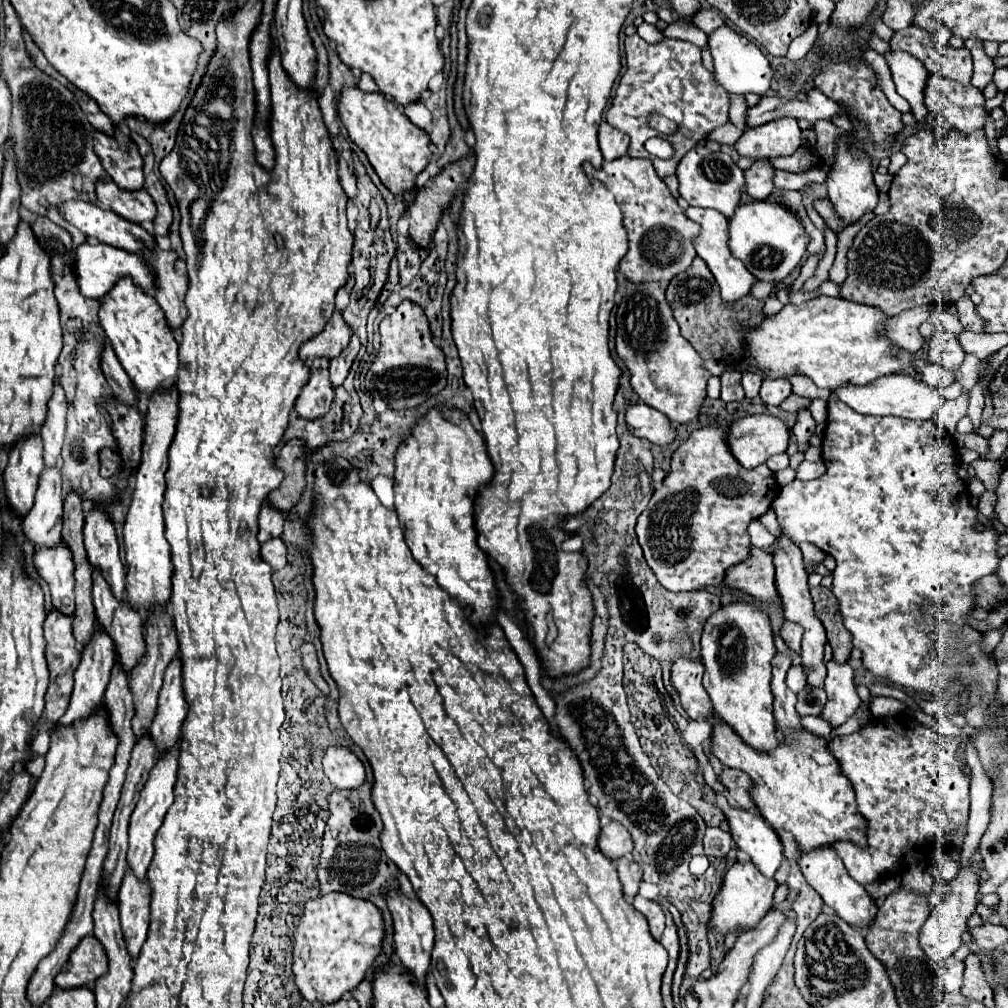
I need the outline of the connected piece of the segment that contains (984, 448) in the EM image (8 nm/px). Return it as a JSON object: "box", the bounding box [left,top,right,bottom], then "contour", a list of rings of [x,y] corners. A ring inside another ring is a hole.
{"box":[955,434,989,458],"contour":[[[955,434],[955,442],[957,442],[957,446],[961,448],[971,448],[971,450],[975,450],[975,452],[979,452],[979,458],[983,458],[987,452],[989,452],[989,442],[987,442],[987,438],[983,438],[983,436],[979,436],[979,434]]]}

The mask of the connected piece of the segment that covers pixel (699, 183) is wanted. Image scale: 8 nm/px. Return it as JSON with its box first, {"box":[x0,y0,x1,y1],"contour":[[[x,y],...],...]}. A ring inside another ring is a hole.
{"box":[677,148,745,218],"contour":[[[691,148],[677,166],[677,178],[679,178],[679,194],[691,204],[691,206],[703,206],[719,210],[723,216],[731,218],[741,204],[741,194],[745,188],[745,172],[731,160],[725,152],[709,152],[703,148]]]}

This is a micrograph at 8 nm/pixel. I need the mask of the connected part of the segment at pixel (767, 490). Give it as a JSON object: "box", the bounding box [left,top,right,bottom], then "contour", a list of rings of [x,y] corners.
{"box":[637,424,777,592],"contour":[[[729,424],[703,426],[691,432],[691,436],[681,442],[671,458],[671,472],[665,476],[663,486],[655,490],[649,506],[637,520],[637,538],[643,548],[647,566],[655,572],[657,580],[673,592],[679,590],[701,590],[723,582],[725,568],[737,564],[749,552],[749,534],[747,526],[751,520],[763,516],[767,508],[777,498],[777,480],[775,474],[765,466],[753,470],[743,468],[737,458],[731,454],[729,442]]]}

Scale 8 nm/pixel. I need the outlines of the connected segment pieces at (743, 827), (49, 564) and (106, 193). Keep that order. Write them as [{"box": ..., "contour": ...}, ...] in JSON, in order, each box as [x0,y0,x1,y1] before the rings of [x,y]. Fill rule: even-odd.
[{"box":[725,808,783,878],"contour":[[[731,808],[725,818],[737,848],[751,856],[765,878],[773,878],[783,862],[783,846],[775,830],[745,810]]]},{"box":[33,542,75,614],"contour":[[[59,542],[53,548],[39,548],[35,552],[33,562],[35,562],[39,574],[47,580],[47,584],[51,588],[53,606],[59,612],[73,614],[73,610],[75,610],[75,594],[73,594],[75,564],[73,564],[73,554],[67,548],[67,544]]]},{"box":[97,180,157,232],"contour":[[[109,180],[109,182],[97,184],[97,198],[103,208],[109,208],[117,212],[119,216],[123,216],[125,220],[141,224],[143,228],[149,228],[149,232],[153,232],[153,220],[157,216],[157,206],[145,190],[125,192]]]}]

